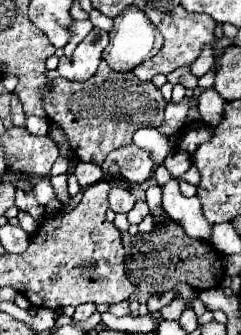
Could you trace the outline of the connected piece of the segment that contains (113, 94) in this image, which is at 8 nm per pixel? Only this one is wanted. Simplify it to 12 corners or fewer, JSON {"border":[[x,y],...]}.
{"border":[[101,60],[53,78],[47,116],[77,160],[101,164],[137,128],[163,124],[153,82]]}

